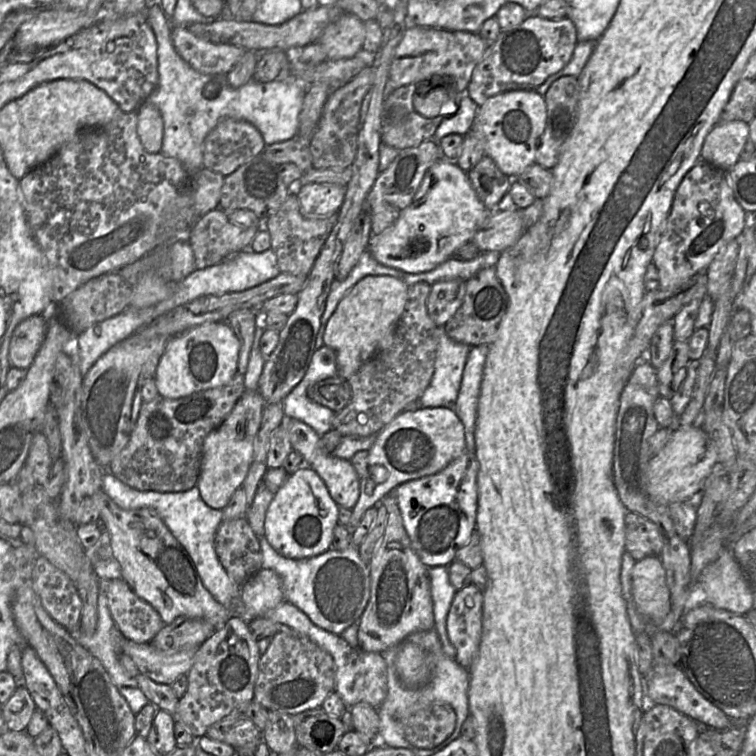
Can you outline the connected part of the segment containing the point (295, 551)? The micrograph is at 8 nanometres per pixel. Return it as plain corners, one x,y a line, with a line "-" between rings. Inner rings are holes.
304,464
288,475
273,495
266,511
265,537
272,548
286,558
304,559
319,555
331,548
333,530
338,524
338,509
320,476

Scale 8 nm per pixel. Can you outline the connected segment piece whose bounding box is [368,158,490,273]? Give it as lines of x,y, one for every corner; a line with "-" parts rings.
441,158
424,175
411,204
399,210
396,222
378,235
372,234
368,250
379,263
385,266
406,273
430,271
450,258
456,249
472,241
489,213
478,198
467,173
458,167
457,163

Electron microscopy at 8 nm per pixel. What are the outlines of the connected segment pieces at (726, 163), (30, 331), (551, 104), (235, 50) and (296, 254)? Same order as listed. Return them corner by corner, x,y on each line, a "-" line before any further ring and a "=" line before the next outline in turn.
741,120
719,122
704,140
701,159
729,171
739,161
748,138
748,123
=
32,315
21,321
10,339
10,367
27,371
44,342
46,331
47,315
=
564,76
549,87
544,96
547,124
539,146
535,163
551,170
558,162
561,148
569,137
577,120
580,84
574,76
=
171,25
171,40
179,56
194,70
206,75
226,75
247,51
240,46
203,40
181,25
=
291,191
278,211
263,223
263,228
270,234
271,249
277,257
280,272
308,276
336,222
337,213
322,218
304,216
295,192

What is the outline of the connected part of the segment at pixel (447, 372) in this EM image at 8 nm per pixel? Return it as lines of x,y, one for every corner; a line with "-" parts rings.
437,327
437,333
434,373
418,402
422,407
445,407
454,410
471,346
450,339
444,327

